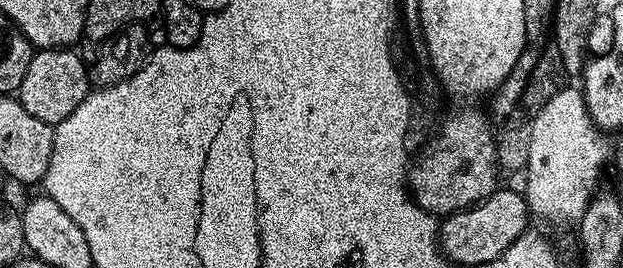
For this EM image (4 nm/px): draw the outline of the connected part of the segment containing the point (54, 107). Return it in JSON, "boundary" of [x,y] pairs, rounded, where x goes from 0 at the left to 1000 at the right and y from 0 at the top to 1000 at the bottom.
{"boundary":[[[111,175],[59,183],[43,250],[43,280],[37,280],[30,336],[34,392],[43,399],[43,414],[50,414],[56,444],[69,444],[69,459],[87,474],[108,444],[108,429],[114,429],[114,414],[120,414],[120,399],[127,399],[127,384],[133,384],[133,369],[146,340],[140,228],[136,243],[135,220],[117,194],[124,190]]]}

